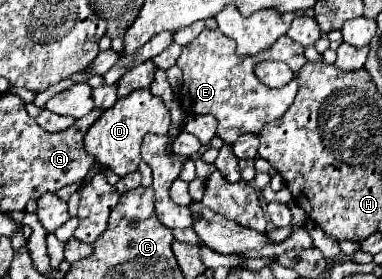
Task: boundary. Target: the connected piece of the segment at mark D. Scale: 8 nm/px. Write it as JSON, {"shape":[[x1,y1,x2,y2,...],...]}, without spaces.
{"shape":[[148,89,132,91,126,97,120,97,112,109,106,109,100,119,88,129,84,137,86,153,96,159,98,165,108,167,112,173,124,177,138,169,140,163,140,145,146,133,166,135,170,127,170,113,164,107,160,97,154,97]]}

